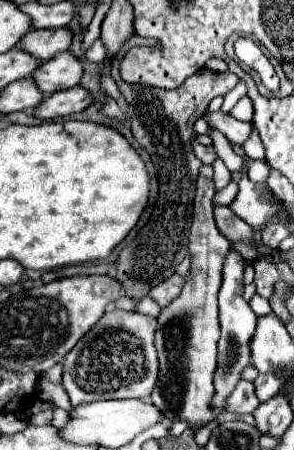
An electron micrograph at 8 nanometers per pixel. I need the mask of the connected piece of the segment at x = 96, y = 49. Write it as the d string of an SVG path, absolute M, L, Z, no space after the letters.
M95 41L93 47L87 51L85 57L87 57L91 63L103 63L103 59L105 59L105 47L103 47L103 43L101 43L101 41Z

